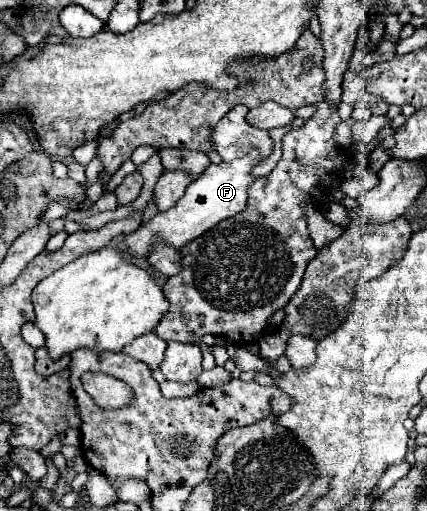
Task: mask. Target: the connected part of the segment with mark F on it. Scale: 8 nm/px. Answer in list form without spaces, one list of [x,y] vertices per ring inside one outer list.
[[[253,146],[243,158],[237,158],[233,162],[221,162],[221,164],[211,164],[197,180],[193,180],[183,198],[169,208],[169,212],[161,212],[161,216],[155,216],[147,224],[141,224],[133,234],[125,236],[125,246],[129,248],[131,254],[137,256],[147,256],[149,254],[149,242],[153,236],[163,236],[167,244],[171,244],[175,250],[179,250],[185,242],[195,240],[209,228],[213,228],[217,222],[231,218],[247,208],[247,198],[249,198],[249,188],[255,182],[255,176],[251,174],[255,166],[263,162],[261,150]]]

